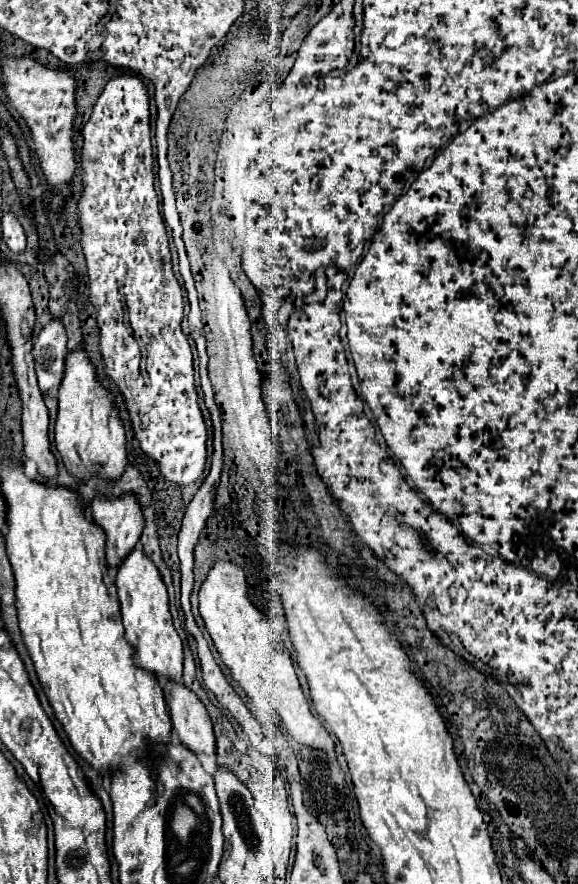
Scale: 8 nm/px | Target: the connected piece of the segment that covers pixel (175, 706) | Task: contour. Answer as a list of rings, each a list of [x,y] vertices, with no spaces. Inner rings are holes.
[[[174,684],[168,698],[168,708],[180,744],[190,748],[190,752],[216,756],[216,738],[212,732],[212,722],[198,696],[188,688]]]

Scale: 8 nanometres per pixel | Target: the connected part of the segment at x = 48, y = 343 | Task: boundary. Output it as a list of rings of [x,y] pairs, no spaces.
[[[52,318],[46,326],[42,326],[42,332],[34,340],[34,362],[36,362],[36,376],[38,386],[44,394],[48,394],[52,388],[60,386],[64,376],[64,360],[66,360],[66,330],[62,324],[62,318]]]

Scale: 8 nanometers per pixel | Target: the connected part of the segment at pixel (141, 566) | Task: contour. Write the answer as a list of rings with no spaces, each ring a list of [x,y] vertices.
[[[134,548],[120,564],[116,574],[116,588],[120,598],[122,622],[126,628],[126,640],[134,648],[134,664],[152,672],[156,678],[178,682],[182,678],[182,640],[172,624],[168,610],[166,586],[156,566],[144,556],[140,548]]]

